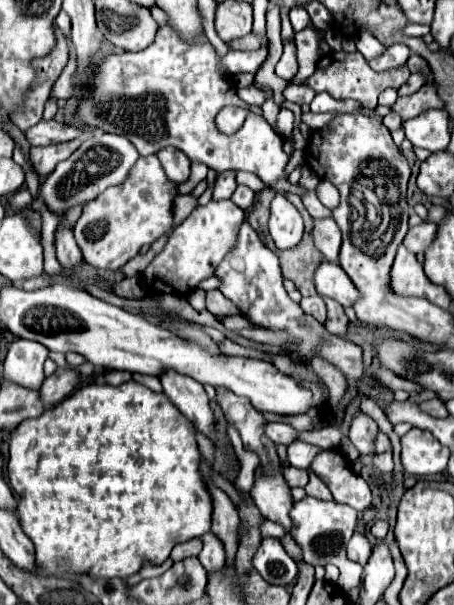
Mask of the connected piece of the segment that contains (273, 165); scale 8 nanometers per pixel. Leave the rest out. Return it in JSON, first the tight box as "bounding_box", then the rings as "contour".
{"bounding_box":[75,27,305,195],"contour":[[[161,27],[157,31],[155,41],[137,53],[115,53],[109,55],[99,71],[95,73],[95,79],[91,79],[87,85],[91,87],[85,95],[85,99],[81,101],[79,111],[75,113],[75,117],[85,123],[87,127],[99,127],[107,133],[115,133],[115,135],[123,135],[127,137],[135,149],[139,151],[139,155],[157,155],[163,147],[175,147],[179,151],[183,151],[189,161],[199,161],[205,163],[209,169],[223,173],[223,171],[249,171],[255,173],[265,185],[279,189],[283,193],[293,191],[297,195],[303,195],[305,189],[301,185],[289,185],[287,177],[285,177],[285,165],[289,161],[289,157],[283,151],[283,139],[273,131],[273,127],[259,115],[255,113],[247,113],[247,119],[243,123],[243,127],[233,133],[233,135],[223,135],[217,125],[215,125],[215,115],[225,107],[225,105],[237,105],[237,107],[245,107],[245,101],[241,101],[235,93],[235,85],[233,85],[233,67],[261,67],[261,63],[267,57],[267,45],[259,47],[255,51],[229,51],[219,65],[219,59],[215,55],[215,49],[211,47],[211,43],[203,37],[203,43],[195,43],[195,47],[187,47],[187,43],[183,43],[175,31],[171,31],[171,27]]]}

